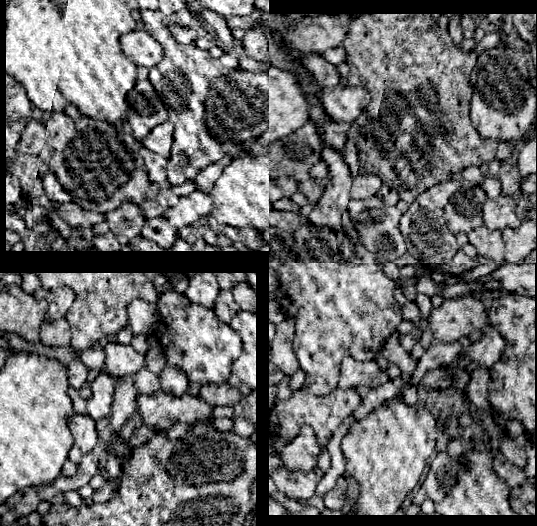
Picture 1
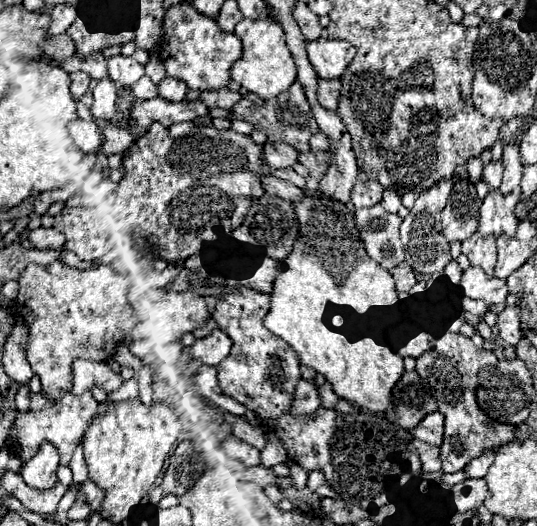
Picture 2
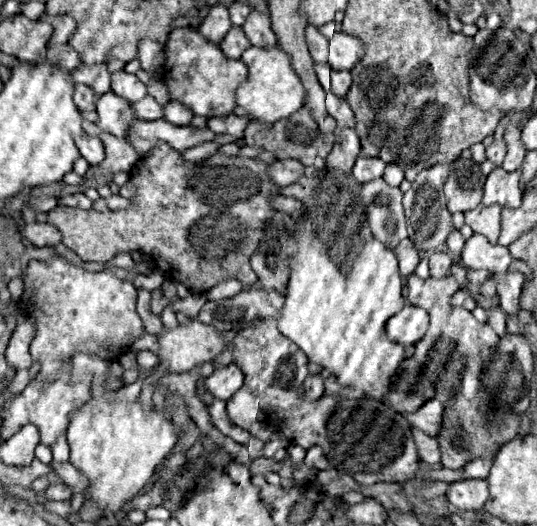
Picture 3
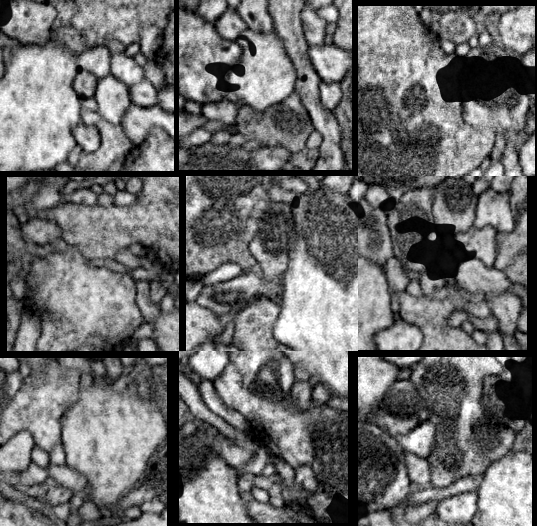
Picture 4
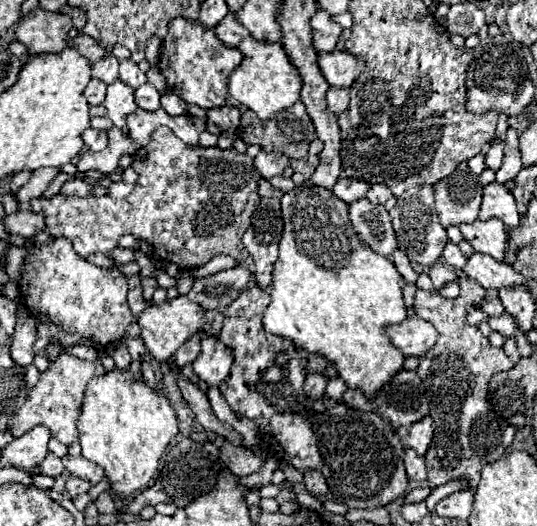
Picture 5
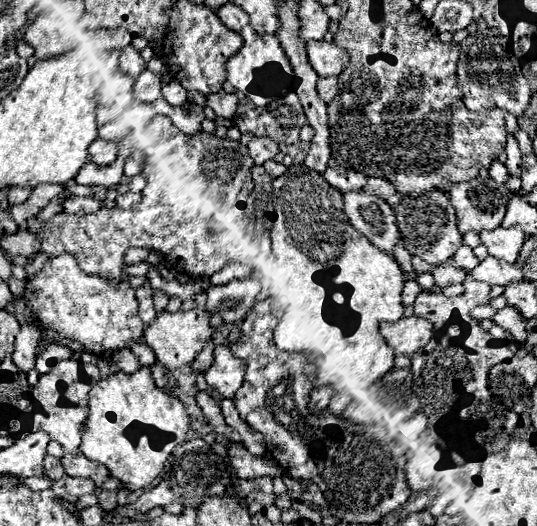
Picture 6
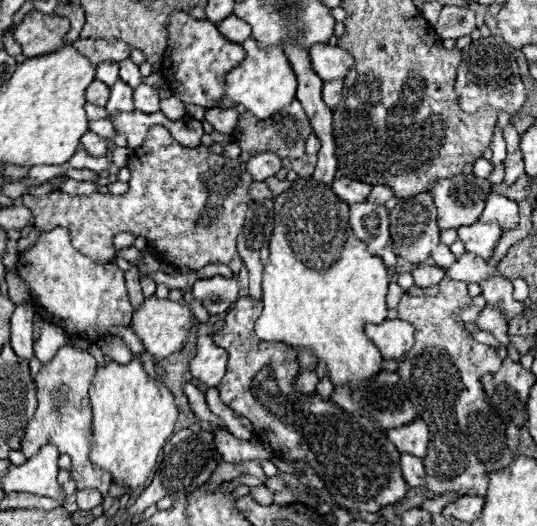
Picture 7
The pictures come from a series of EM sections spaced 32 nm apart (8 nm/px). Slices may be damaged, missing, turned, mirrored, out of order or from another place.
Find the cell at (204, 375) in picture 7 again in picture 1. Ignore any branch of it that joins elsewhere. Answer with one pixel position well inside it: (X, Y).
(490, 348)

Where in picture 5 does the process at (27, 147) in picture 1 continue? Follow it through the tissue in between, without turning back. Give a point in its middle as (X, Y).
(315, 386)

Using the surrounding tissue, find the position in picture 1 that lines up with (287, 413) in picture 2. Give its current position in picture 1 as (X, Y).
(20, 151)

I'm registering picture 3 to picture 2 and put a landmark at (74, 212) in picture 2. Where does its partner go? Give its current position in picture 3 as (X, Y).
(68, 211)

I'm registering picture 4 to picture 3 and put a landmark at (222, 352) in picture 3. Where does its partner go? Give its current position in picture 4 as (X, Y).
(221, 334)

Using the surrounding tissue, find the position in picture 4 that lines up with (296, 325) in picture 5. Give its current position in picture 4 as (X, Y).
(302, 337)

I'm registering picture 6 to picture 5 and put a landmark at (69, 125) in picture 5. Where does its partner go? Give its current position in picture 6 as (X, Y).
(73, 136)

